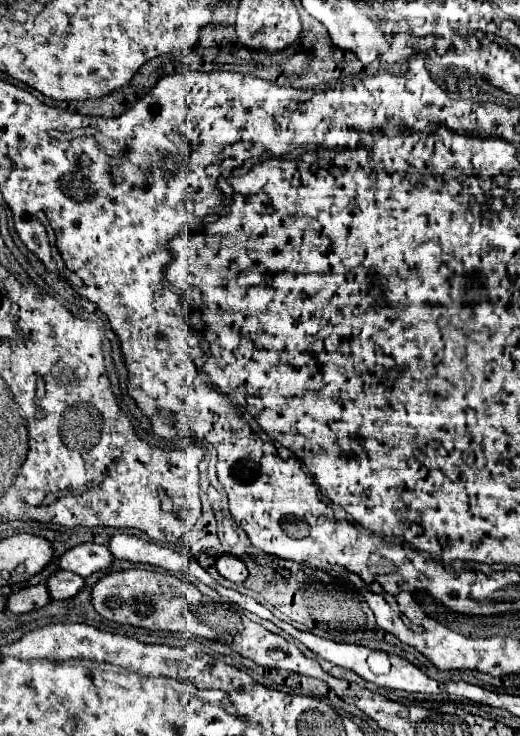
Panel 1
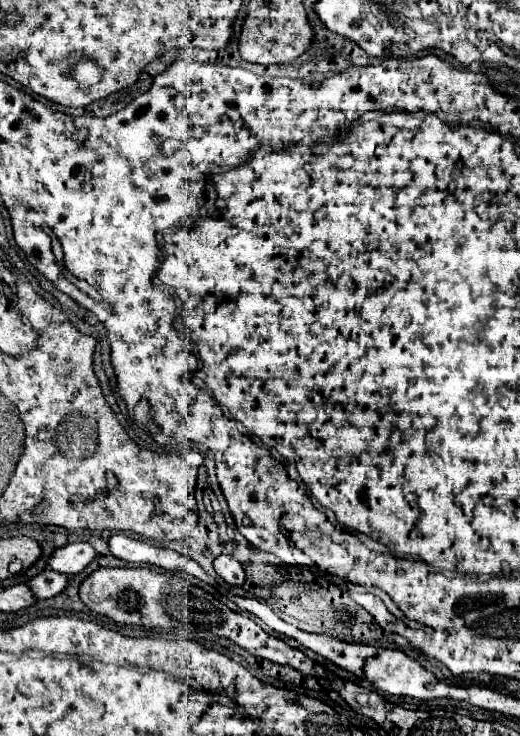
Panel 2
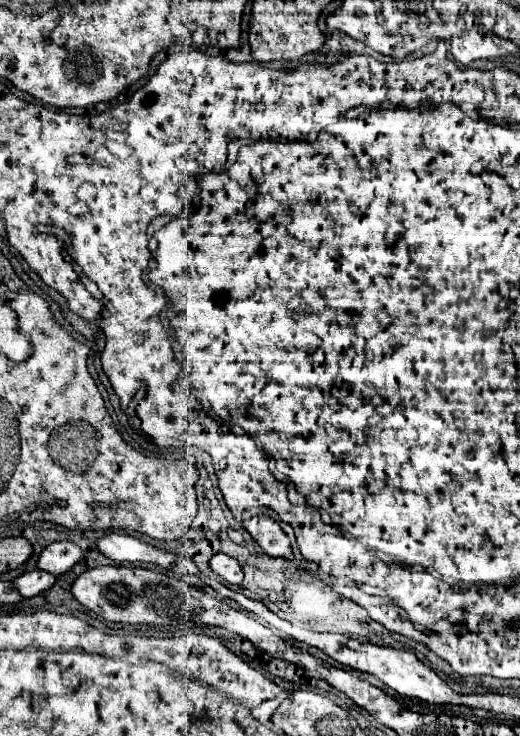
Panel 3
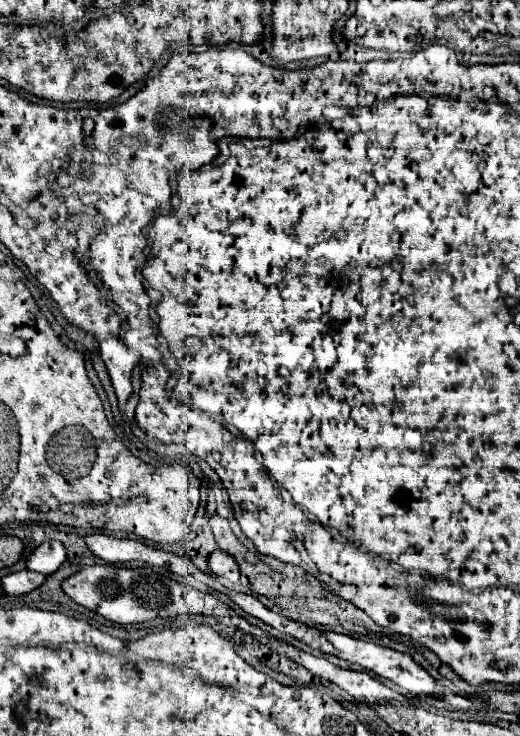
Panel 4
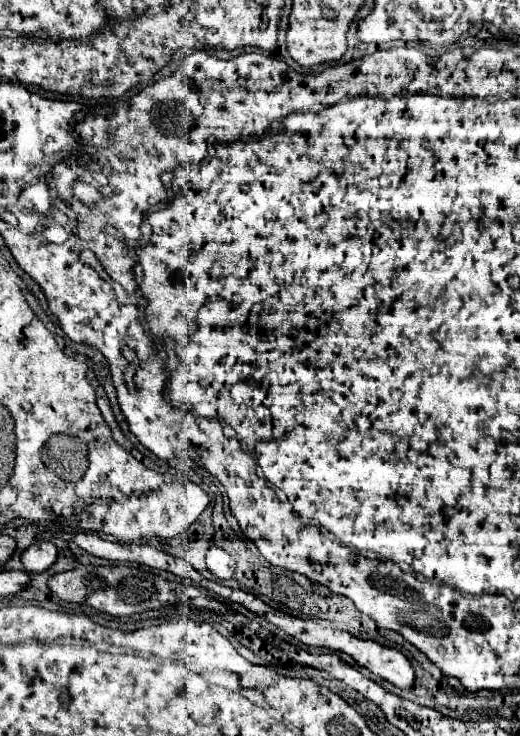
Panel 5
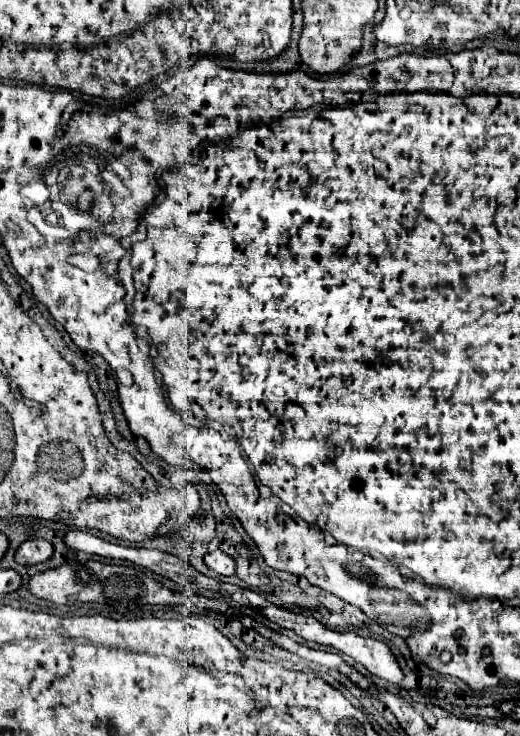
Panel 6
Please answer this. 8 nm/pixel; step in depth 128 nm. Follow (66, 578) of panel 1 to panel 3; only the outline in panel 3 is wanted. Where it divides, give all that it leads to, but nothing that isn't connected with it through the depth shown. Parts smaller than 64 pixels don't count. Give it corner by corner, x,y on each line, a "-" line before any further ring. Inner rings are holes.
32,570
32,572
24,572
22,576
18,576
14,580
16,590
24,596
24,598
32,598
44,590
48,590
54,584
54,576
48,572
40,572
40,570

